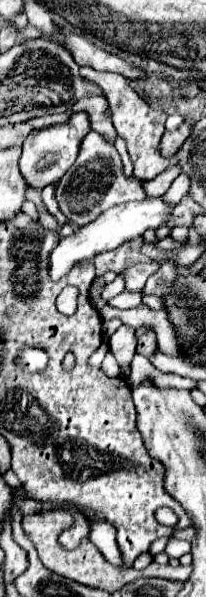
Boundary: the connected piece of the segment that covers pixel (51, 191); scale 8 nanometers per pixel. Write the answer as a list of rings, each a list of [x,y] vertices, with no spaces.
[[[48,185],[44,191],[42,191],[42,199],[44,199],[44,205],[48,209],[48,213],[52,213],[60,225],[64,225],[66,217],[60,213],[58,209],[58,203],[56,203],[56,185]]]

